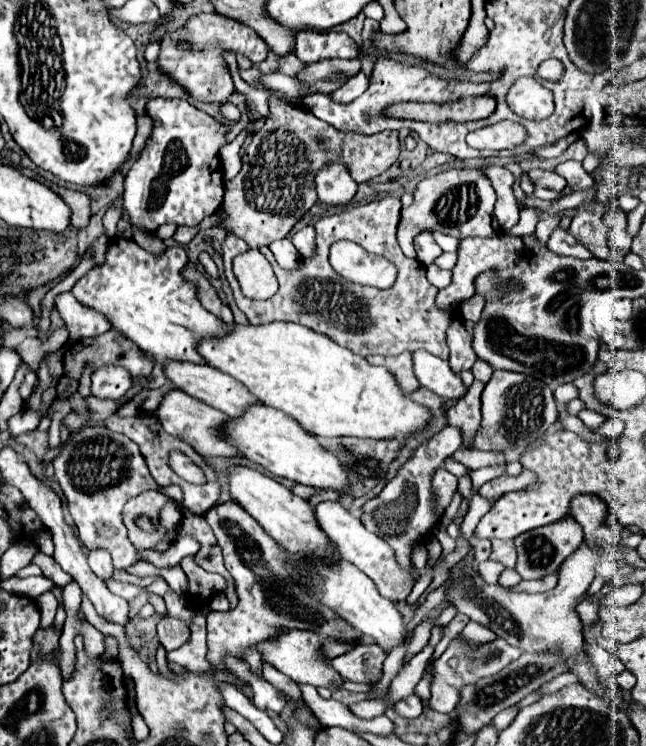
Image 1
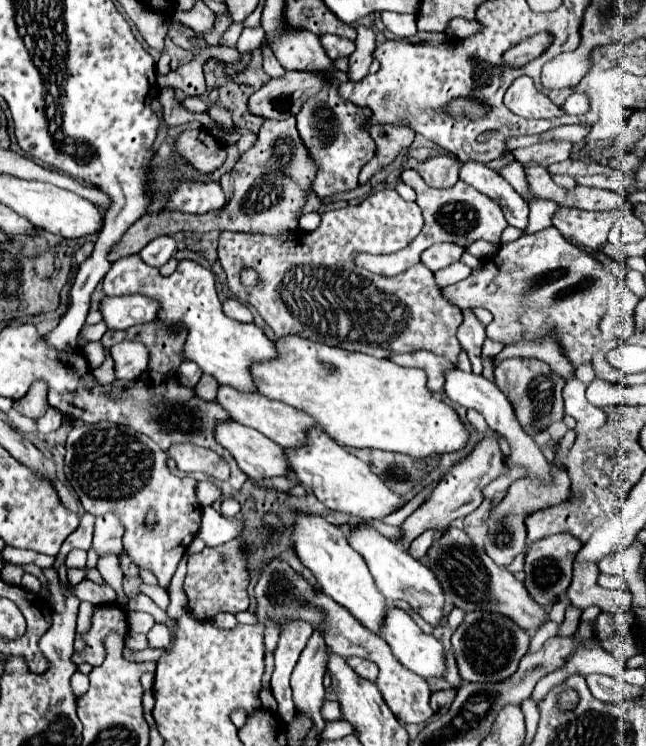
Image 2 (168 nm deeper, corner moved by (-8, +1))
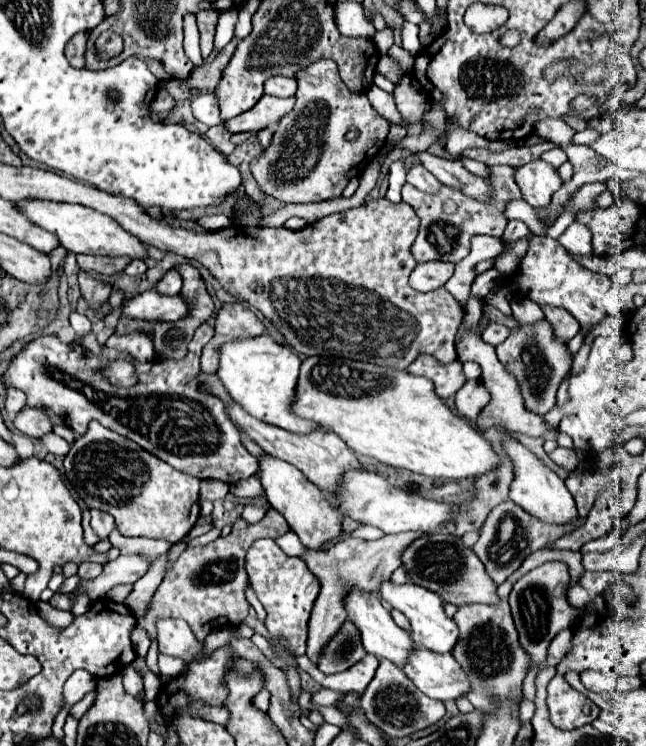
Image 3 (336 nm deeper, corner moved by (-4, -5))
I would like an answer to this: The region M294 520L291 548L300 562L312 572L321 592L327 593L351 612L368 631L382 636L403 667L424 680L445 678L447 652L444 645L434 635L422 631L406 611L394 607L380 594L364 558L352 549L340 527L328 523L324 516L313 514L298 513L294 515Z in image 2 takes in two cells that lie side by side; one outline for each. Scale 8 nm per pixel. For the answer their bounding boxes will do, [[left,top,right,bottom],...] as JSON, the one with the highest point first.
[[291,513,389,636],[381,603,447,680]]

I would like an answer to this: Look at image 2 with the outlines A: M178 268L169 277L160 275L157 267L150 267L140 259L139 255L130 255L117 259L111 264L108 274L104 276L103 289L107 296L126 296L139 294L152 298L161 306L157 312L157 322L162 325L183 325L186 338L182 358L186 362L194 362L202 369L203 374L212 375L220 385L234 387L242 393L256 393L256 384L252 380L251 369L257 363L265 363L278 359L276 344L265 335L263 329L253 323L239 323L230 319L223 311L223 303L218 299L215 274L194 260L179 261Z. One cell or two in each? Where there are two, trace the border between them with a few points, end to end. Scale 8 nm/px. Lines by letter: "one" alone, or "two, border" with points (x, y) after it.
A: one

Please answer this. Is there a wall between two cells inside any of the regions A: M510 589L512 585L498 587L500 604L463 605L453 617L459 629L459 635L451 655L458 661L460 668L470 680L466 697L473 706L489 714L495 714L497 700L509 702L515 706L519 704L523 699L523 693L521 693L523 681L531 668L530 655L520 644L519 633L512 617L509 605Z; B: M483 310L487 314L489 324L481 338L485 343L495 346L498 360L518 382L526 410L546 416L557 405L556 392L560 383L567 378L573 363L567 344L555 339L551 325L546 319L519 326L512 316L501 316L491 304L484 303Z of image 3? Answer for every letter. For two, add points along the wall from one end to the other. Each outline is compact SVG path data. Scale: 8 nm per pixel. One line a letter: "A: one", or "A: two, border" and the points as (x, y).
A: one
B: two, border (489, 324), (492, 322), (504, 324), (509, 330), (508, 335), (501, 342), (494, 345)

